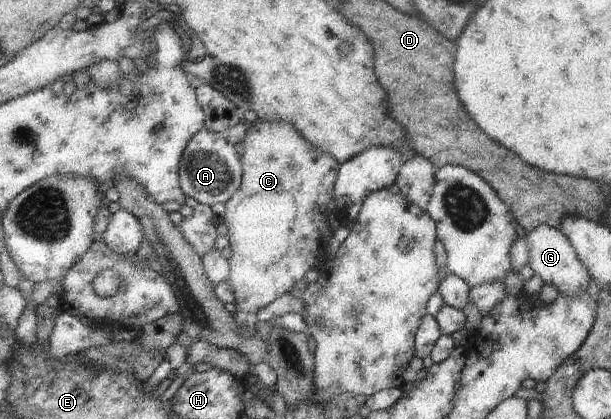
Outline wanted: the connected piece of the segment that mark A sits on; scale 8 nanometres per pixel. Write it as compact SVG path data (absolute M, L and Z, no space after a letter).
M206 128L194 135L186 146L180 160L180 187L187 197L192 197L198 204L211 206L225 204L234 197L243 180L243 161L238 157L226 137L220 132L212 132Z

